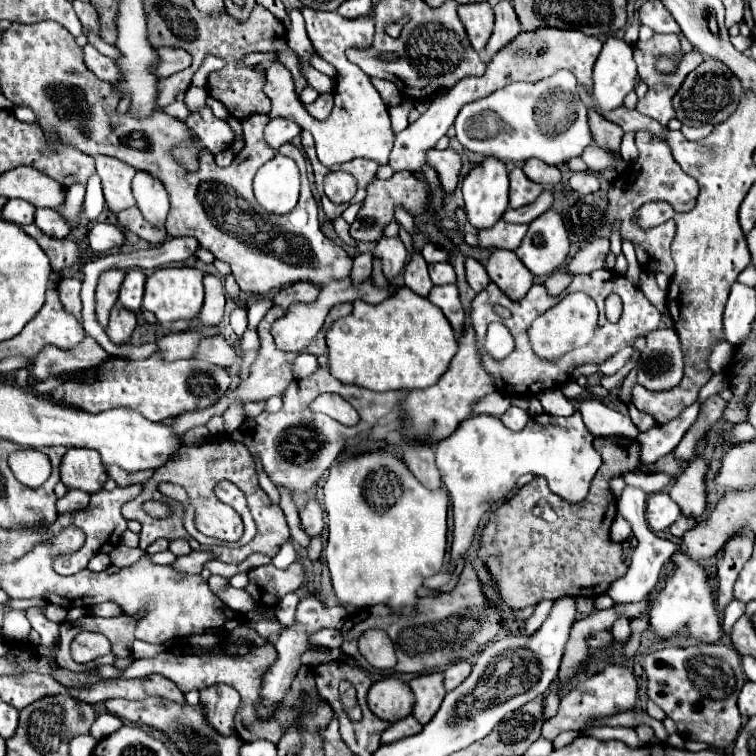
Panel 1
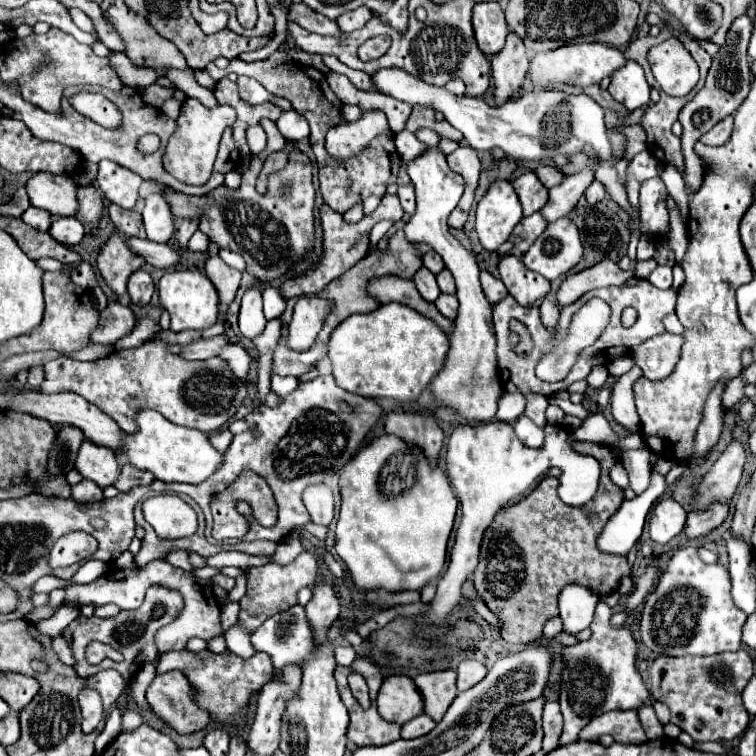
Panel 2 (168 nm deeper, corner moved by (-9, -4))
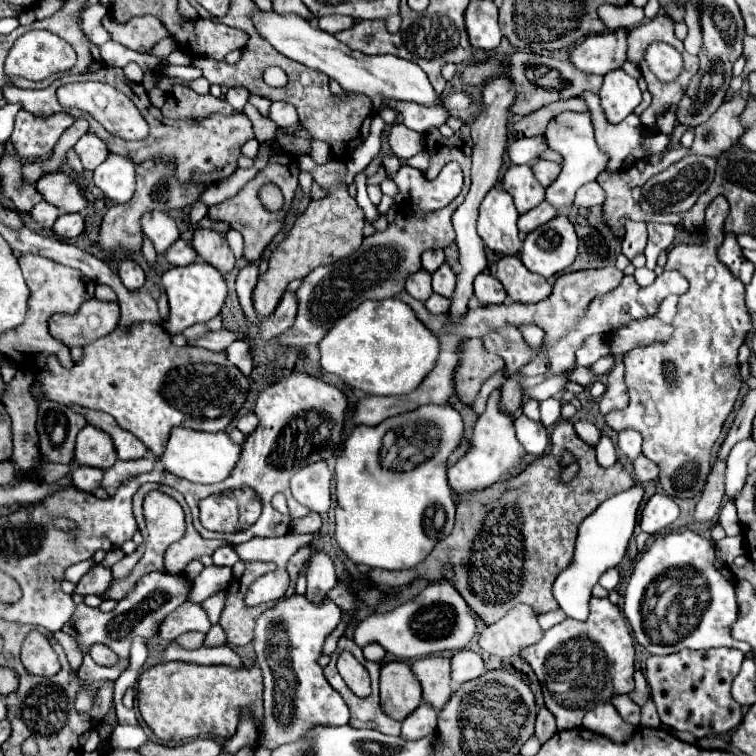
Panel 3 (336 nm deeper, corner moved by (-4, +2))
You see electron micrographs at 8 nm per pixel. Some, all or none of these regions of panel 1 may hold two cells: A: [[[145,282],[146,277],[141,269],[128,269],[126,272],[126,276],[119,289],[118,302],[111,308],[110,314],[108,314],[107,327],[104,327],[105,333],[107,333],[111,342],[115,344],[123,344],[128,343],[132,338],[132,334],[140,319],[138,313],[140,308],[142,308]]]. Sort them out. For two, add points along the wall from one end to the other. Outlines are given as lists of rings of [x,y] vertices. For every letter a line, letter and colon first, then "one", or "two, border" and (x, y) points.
A: two, border (118, 302), (128, 309), (137, 314)

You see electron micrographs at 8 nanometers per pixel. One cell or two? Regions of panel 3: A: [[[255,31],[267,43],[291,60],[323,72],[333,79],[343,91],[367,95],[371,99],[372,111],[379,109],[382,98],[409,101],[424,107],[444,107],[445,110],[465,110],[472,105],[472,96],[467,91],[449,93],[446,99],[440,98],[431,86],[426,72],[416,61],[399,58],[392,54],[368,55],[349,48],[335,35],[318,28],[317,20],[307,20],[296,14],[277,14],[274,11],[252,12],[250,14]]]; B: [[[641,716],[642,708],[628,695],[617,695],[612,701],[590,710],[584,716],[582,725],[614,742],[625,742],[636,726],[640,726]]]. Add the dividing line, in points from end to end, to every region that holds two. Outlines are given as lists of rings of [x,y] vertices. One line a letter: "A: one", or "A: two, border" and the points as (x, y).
A: one
B: two, border (610, 701), (620, 717), (635, 727)

